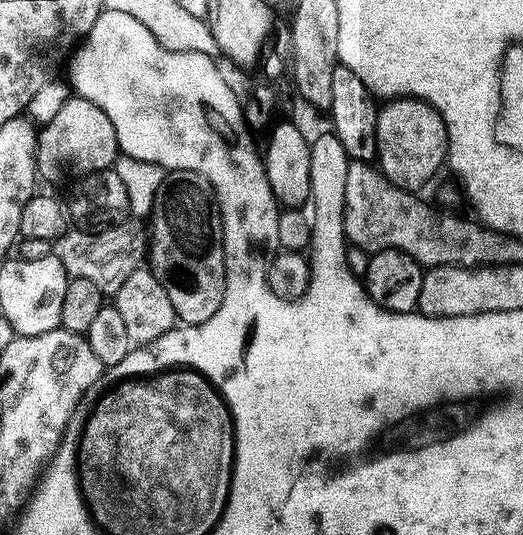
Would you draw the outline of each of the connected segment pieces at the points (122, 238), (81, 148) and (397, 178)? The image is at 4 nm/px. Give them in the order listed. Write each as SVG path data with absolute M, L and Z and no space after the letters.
M136 218L129 221L129 224L113 223L99 232L67 230L58 237L54 241L54 254L61 260L67 275L96 282L104 294L115 293L127 276L137 269L146 252L145 225Z
M69 95L68 101L50 118L50 122L39 129L36 137L36 170L41 181L56 180L60 172L69 168L72 172L87 174L102 172L115 165L120 152L114 125L106 118L106 110L98 106L87 95Z
M401 96L387 101L388 104L376 113L376 155L380 173L394 186L407 192L419 193L436 176L436 171L445 167L448 159L448 131L444 120L433 104L417 100L415 96Z

